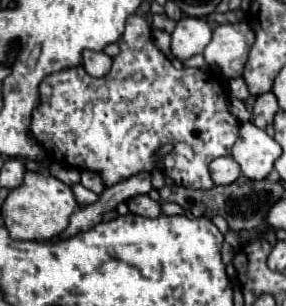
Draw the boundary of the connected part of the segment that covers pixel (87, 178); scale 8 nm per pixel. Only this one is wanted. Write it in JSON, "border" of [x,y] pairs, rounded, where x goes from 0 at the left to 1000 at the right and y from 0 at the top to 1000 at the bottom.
{"border":[[[283,556],[283,601],[290,601],[304,621],[332,627],[332,634],[360,634],[360,621],[367,621],[353,582],[346,582],[332,562],[311,562],[311,556]]]}

